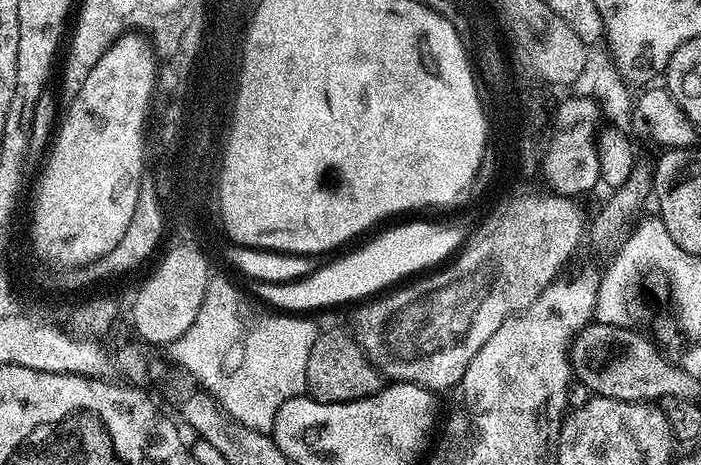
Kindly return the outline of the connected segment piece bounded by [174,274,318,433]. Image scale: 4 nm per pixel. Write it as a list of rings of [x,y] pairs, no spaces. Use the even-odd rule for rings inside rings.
[[[209,275],[206,294],[202,298],[202,306],[198,310],[198,318],[194,318],[194,326],[182,334],[174,345],[175,363],[185,368],[204,391],[209,392],[215,400],[242,426],[250,426],[259,432],[271,433],[274,418],[282,406],[282,402],[290,402],[290,398],[305,395],[306,361],[310,359],[310,346],[314,346],[318,335],[318,327],[312,320],[303,320],[300,314],[276,314],[255,312],[246,299],[245,293],[236,288],[224,276]]]

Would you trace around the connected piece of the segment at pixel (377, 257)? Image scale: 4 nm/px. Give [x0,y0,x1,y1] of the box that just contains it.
[259,225,464,310]

